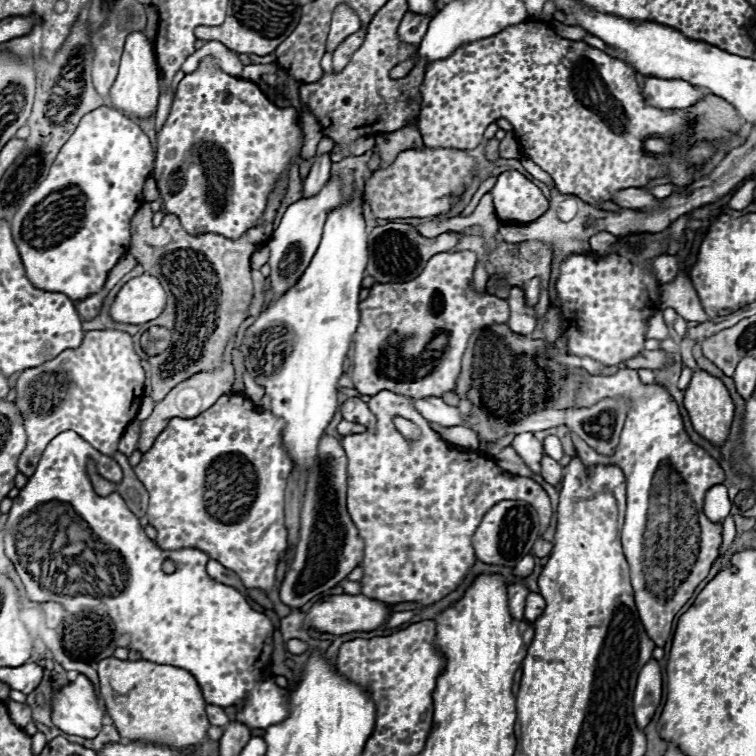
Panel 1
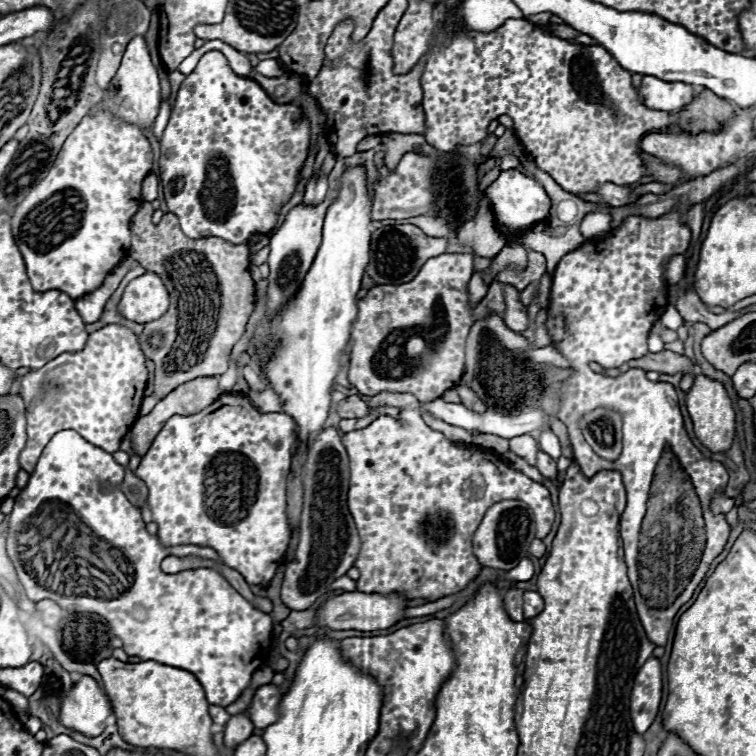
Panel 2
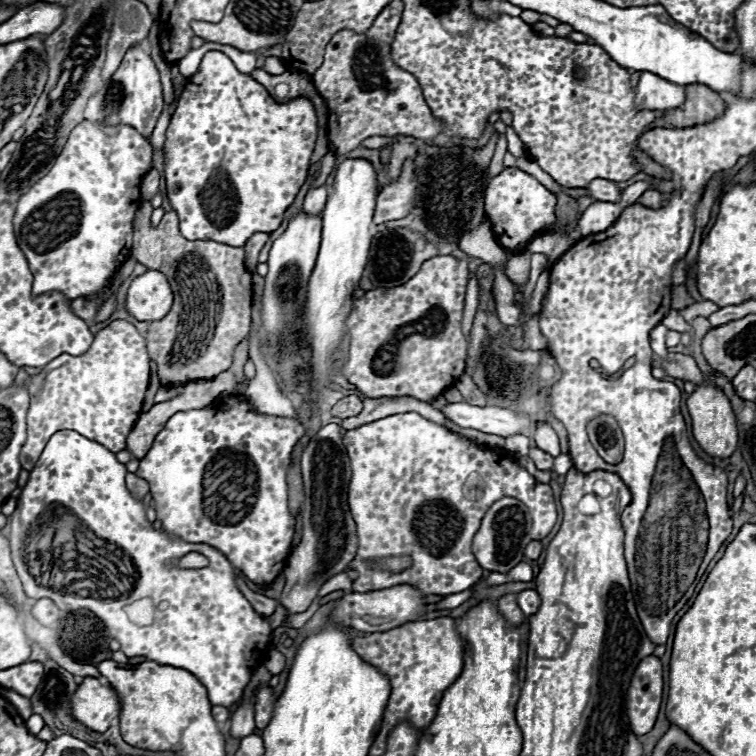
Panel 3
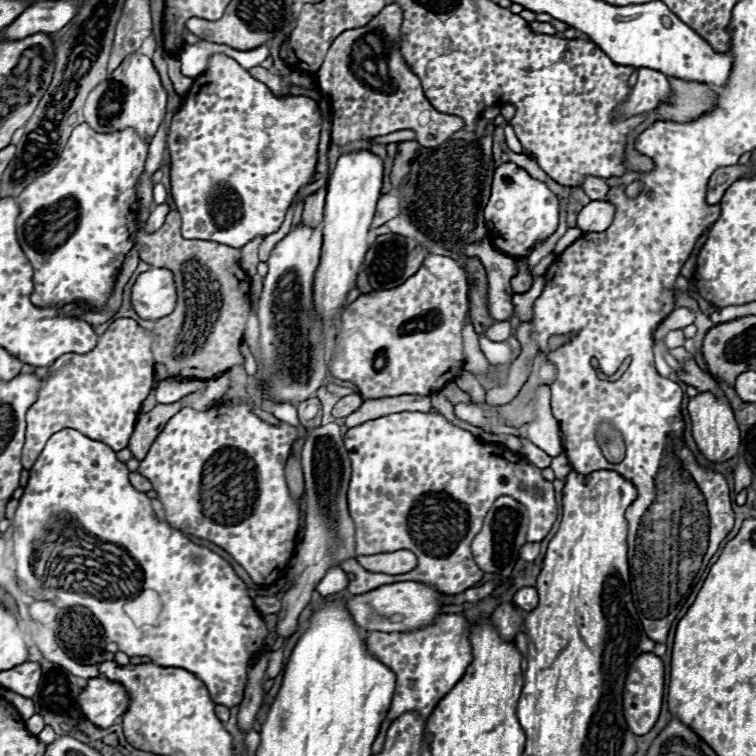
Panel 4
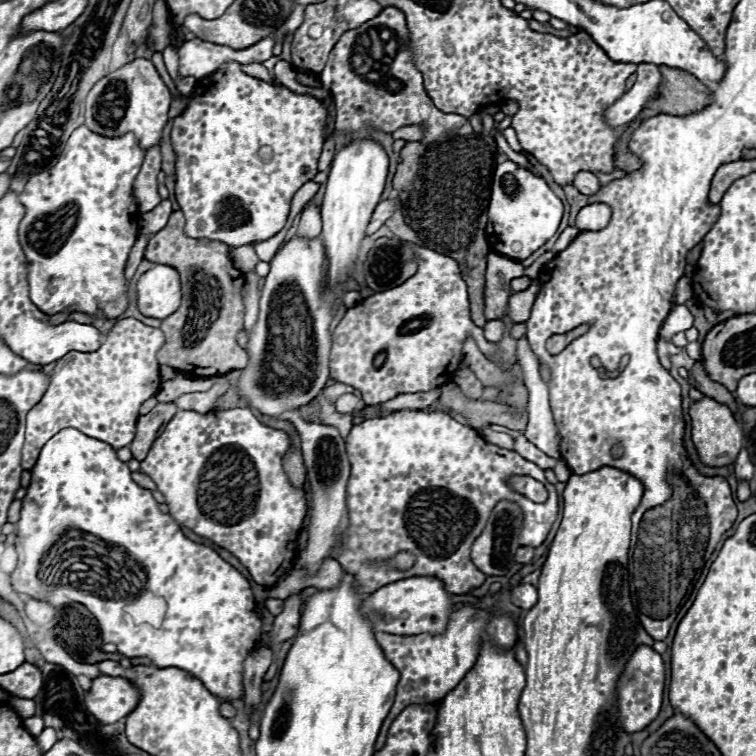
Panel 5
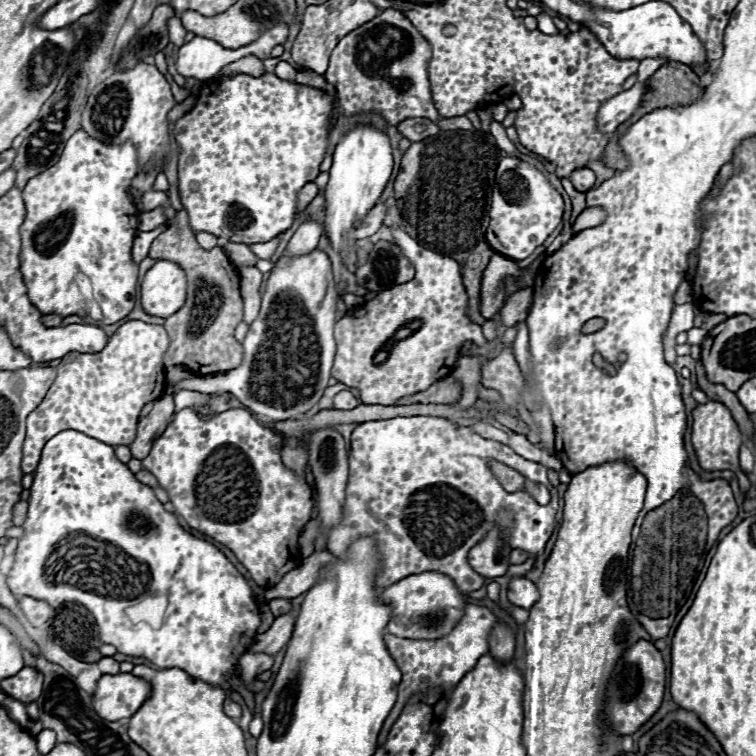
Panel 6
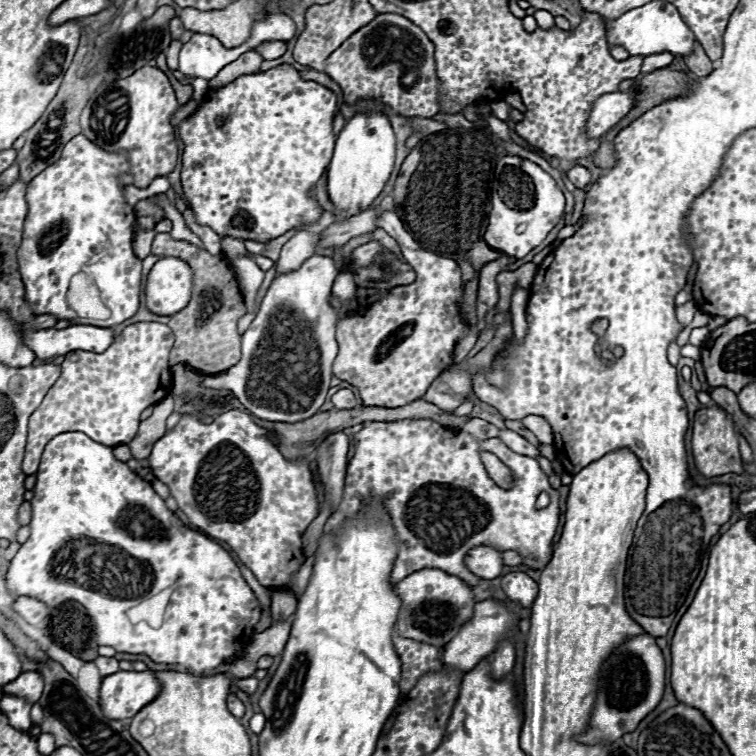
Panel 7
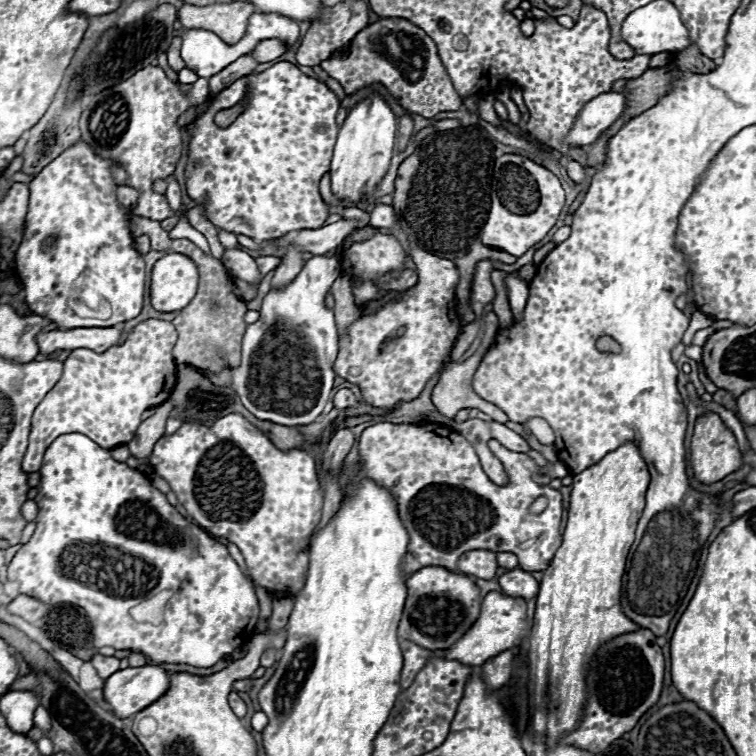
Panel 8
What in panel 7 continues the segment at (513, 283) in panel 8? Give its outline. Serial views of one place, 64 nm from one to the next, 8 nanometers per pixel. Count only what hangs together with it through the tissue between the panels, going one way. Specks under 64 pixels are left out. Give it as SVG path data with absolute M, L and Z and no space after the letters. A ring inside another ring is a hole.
M514 288L512 294L512 326L514 326L514 336L518 340L524 340L526 336L526 320L524 320L524 310L528 302L528 290L526 288Z

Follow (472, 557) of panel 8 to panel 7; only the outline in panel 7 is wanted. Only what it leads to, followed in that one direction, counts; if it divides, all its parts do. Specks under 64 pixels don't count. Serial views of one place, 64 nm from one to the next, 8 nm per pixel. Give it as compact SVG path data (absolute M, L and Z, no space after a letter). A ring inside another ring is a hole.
M490 546L472 548L466 554L464 564L472 574L478 574L478 578L484 578L484 580L498 578L502 572L502 566L504 566L502 564L502 552L490 548Z

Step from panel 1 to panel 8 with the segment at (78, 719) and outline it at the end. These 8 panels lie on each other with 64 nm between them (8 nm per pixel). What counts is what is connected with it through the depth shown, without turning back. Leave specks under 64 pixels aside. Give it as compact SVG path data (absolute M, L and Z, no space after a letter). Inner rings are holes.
M146 664L140 668L124 668L106 678L104 700L118 718L128 718L156 702L168 688L170 674L162 666Z

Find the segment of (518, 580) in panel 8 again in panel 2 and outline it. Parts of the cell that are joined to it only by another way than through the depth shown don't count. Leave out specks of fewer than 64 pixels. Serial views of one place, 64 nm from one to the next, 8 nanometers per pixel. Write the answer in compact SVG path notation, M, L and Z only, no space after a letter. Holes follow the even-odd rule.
M524 592L522 596L522 608L524 608L524 616L526 618L534 618L542 608L544 608L544 600L538 592Z

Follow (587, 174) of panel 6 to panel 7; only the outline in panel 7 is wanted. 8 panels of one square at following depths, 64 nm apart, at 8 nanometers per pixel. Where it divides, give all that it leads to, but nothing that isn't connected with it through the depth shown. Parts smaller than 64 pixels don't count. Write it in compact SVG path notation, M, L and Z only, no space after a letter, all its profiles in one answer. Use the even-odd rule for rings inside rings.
M572 166L568 172L568 178L576 184L576 188L584 188L586 184L590 184L592 182L592 176L590 176L590 172L584 168L584 166Z

